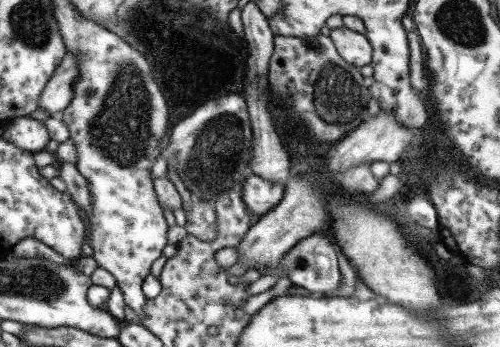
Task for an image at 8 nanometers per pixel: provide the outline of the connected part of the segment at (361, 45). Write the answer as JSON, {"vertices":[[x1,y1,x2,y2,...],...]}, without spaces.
{"vertices":[[341,25,339,28,331,29,328,37,337,55,345,64,355,67,370,64,372,48,364,34,359,34]]}

